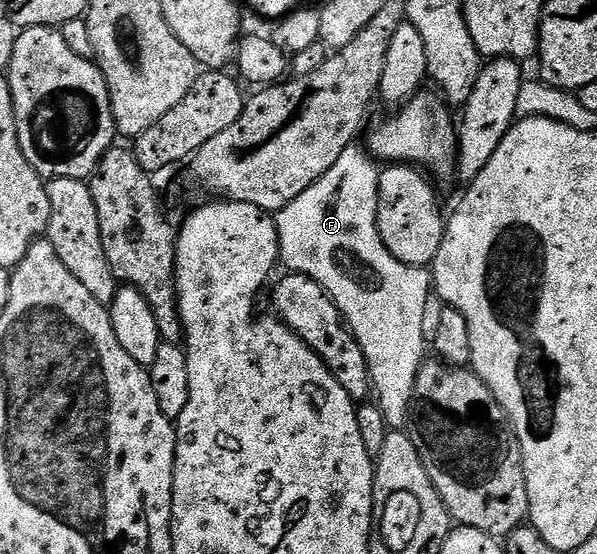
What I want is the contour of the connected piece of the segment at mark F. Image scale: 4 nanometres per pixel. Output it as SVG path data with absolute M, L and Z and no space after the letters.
M348 146L325 175L274 217L278 255L290 273L311 277L334 300L364 351L373 396L382 403L410 403L414 401L416 375L428 353L426 300L432 297L432 273L421 265L400 263L384 247L378 230L380 169L360 146Z

